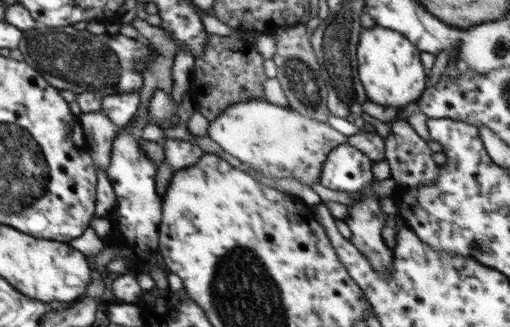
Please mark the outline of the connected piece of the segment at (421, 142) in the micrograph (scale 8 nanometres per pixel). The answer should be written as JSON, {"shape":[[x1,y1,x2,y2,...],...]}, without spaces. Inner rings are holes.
{"shape":[[397,115,385,139,385,159,397,184,417,187,433,183,440,172,433,153,425,138,414,131,407,119]]}

